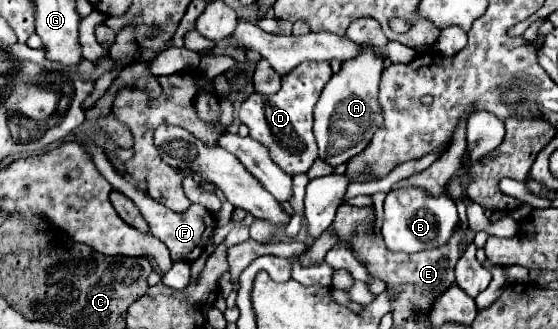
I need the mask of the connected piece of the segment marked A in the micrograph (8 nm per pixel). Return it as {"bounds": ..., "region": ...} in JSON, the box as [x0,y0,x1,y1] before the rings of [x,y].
{"bounds":[313,46,383,166],"region":[[[363,46],[359,58],[343,62],[341,72],[333,74],[315,106],[313,134],[319,146],[319,158],[331,166],[345,164],[357,156],[381,126],[381,110],[377,104],[377,86],[383,74],[383,60],[373,56],[373,46]]]}

